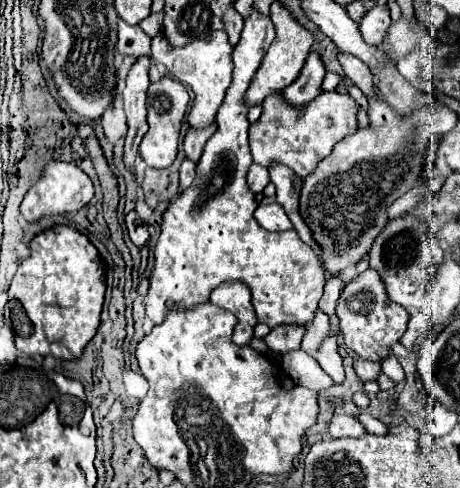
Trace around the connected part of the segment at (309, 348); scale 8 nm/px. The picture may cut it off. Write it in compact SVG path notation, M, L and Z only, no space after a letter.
M316 311L314 321L310 321L306 325L306 335L302 339L302 349L306 353L314 353L318 349L318 345L326 339L330 331L330 323L328 323L328 315L324 315L322 311Z

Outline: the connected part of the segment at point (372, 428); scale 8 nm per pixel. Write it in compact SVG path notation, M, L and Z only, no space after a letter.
M360 413L360 415L354 415L362 425L364 425L364 429L368 431L368 433L376 433L376 435L382 435L382 433L386 433L388 431L388 427L382 423L382 421L378 421L378 419L374 419L372 415L366 415L366 413Z

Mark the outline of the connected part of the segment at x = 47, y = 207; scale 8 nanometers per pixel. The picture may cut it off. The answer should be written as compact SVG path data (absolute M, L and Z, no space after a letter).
M54 159L42 169L40 179L28 189L20 211L22 211L26 221L38 221L44 215L58 215L58 213L78 211L92 199L92 195L94 195L94 185L82 169L78 169L72 163L64 163L64 161Z

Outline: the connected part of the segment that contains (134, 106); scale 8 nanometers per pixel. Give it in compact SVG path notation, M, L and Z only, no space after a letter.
M138 57L138 61L132 65L128 79L126 79L126 89L124 89L124 109L126 109L126 119L128 119L128 133L126 133L126 145L124 145L124 165L132 171L134 169L134 159L138 157L138 145L148 131L146 123L146 89L150 85L148 79L148 67L150 61L146 57Z

